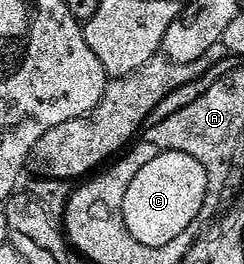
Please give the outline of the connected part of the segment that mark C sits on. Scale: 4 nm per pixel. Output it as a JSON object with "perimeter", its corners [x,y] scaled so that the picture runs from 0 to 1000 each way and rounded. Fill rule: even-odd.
{"perimeter":[[[660,572],[607,598],[598,625],[549,655],[533,701],[516,701],[500,746],[508,848],[582,928],[680,928],[680,913],[713,913],[713,898],[766,879],[840,746],[844,640],[762,580]]]}

